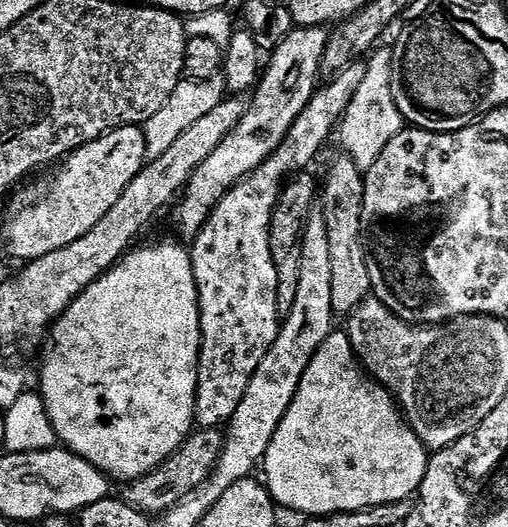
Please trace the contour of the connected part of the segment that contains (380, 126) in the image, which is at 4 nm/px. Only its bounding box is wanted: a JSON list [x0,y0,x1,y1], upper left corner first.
[338,49,406,173]

